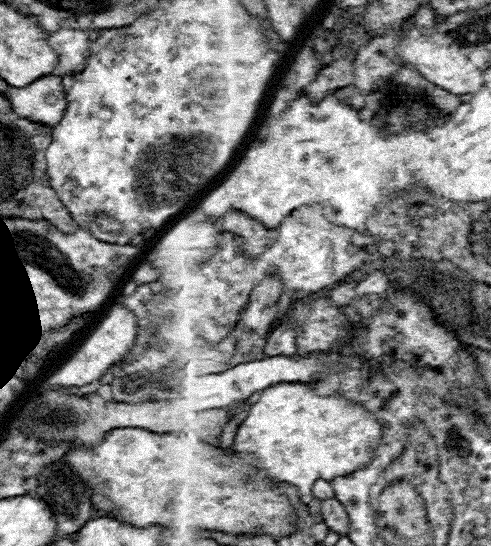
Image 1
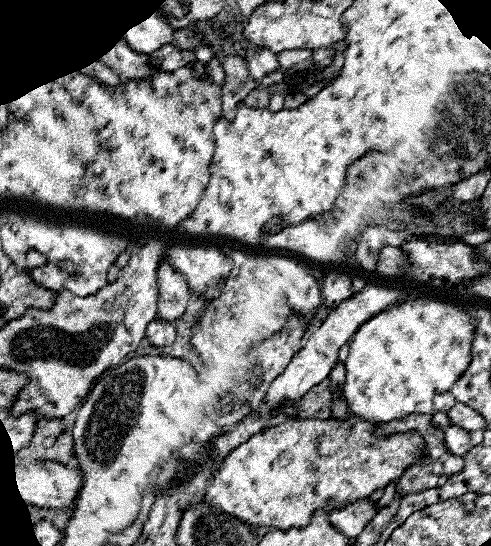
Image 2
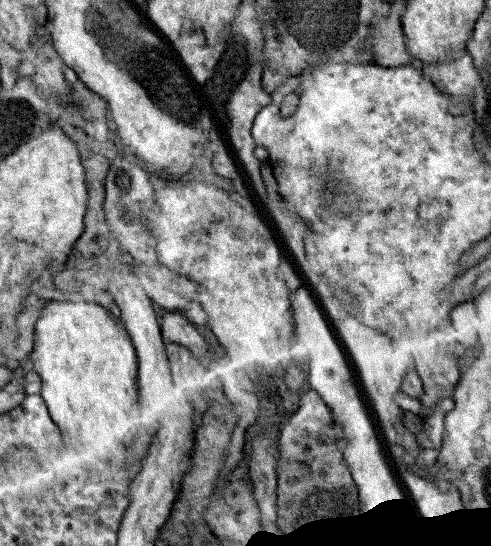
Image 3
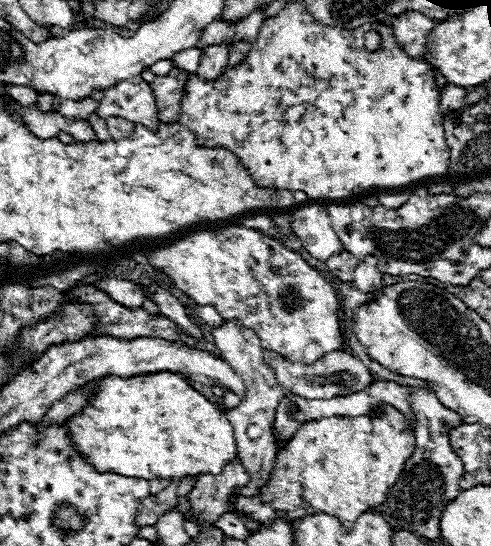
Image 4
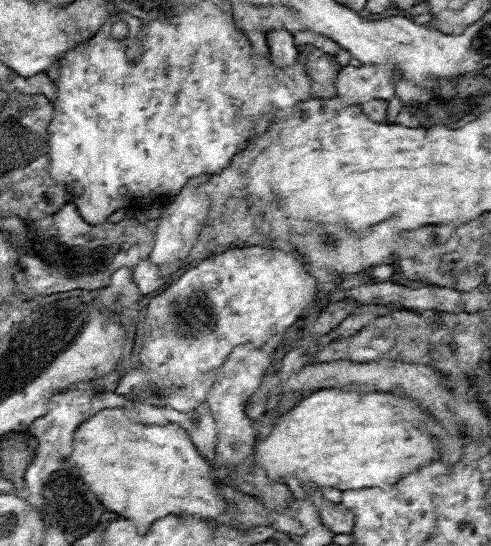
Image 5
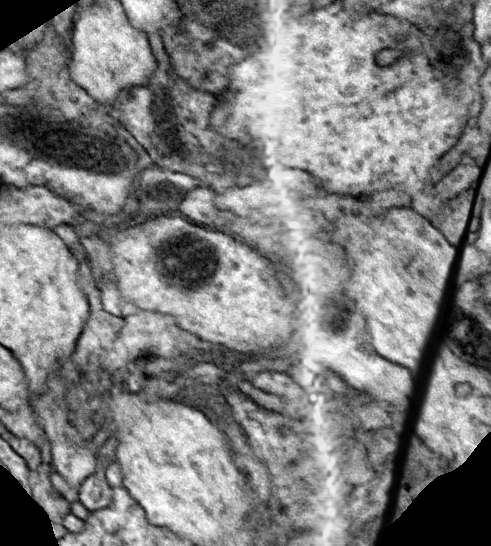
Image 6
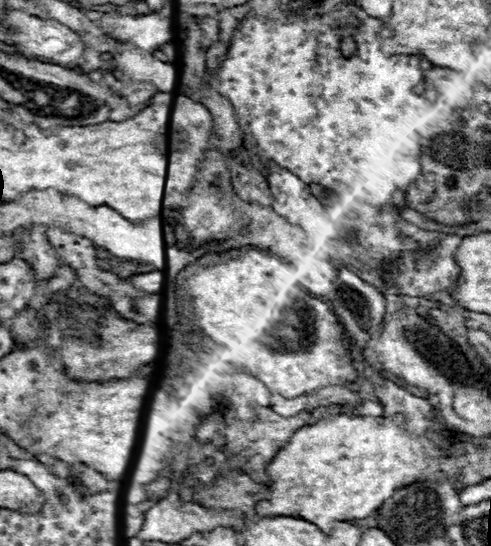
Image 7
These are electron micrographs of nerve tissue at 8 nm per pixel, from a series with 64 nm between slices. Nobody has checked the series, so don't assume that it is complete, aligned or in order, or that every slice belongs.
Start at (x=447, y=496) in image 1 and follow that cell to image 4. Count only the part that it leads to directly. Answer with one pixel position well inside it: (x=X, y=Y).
(x=67, y=519)

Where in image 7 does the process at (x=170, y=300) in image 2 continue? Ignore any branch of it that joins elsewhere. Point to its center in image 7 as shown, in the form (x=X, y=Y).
(x=291, y=198)

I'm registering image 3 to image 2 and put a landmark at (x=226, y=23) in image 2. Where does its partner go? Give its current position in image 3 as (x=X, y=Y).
(x=490, y=378)

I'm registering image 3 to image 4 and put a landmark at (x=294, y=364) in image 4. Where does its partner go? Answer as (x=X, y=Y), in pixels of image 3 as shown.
(x=139, y=231)

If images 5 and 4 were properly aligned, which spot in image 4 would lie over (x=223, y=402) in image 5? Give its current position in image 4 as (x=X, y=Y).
(x=265, y=389)

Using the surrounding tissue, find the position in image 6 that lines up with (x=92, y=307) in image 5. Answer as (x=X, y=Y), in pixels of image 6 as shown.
(x=138, y=172)

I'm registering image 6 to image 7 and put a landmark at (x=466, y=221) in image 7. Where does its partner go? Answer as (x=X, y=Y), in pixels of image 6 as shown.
(x=170, y=54)

